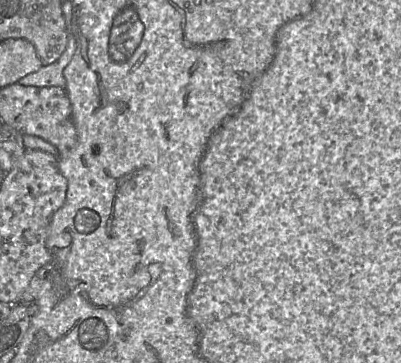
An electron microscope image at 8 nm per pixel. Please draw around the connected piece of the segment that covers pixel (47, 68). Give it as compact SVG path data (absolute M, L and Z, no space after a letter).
M65 20L65 23L68 33L68 42L61 56L55 62L49 65L43 65L38 71L19 79L17 83L23 86L66 87L66 79L63 71L75 53L77 41L72 33L72 20Z

